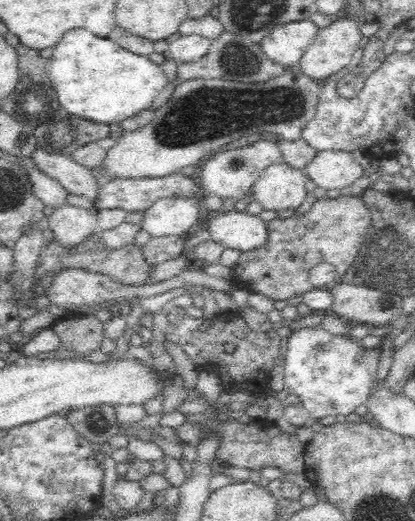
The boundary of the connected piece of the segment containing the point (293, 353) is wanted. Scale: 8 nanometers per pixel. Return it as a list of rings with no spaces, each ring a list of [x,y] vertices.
[[[320,325],[295,329],[287,343],[283,368],[284,390],[299,397],[299,403],[313,419],[327,415],[343,418],[355,412],[355,407],[367,403],[376,381],[380,349],[365,350],[352,337],[331,335]]]

